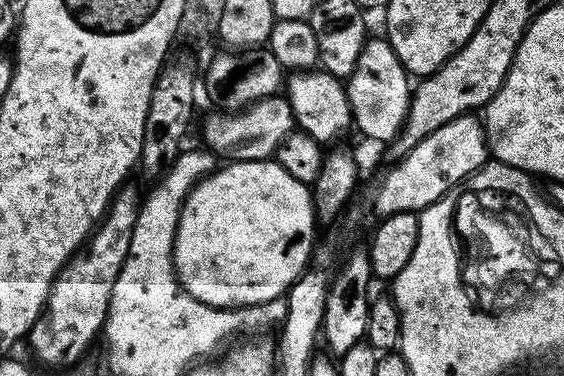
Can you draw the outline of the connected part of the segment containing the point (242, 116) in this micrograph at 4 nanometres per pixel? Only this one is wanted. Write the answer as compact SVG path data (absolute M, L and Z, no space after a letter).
M279 94L258 99L243 110L217 110L217 115L208 115L204 119L204 143L207 150L217 156L232 155L233 160L243 161L252 156L275 156L276 146L284 140L284 136L293 130L294 120L291 106L287 98Z

